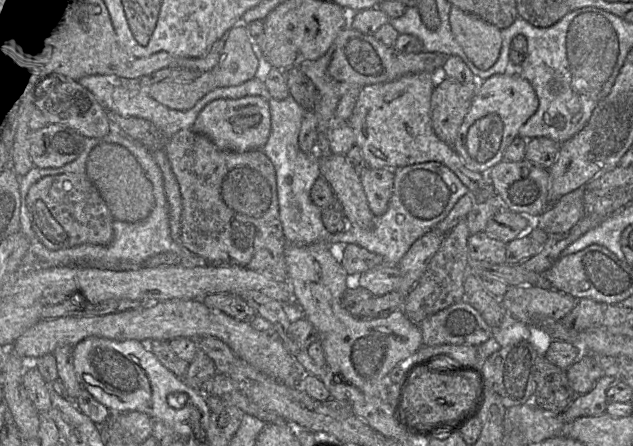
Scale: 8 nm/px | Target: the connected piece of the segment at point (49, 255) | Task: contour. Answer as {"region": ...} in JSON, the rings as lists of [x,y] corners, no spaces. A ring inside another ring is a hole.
{"region":[[[109,131],[107,135],[102,138],[84,138],[83,150],[80,155],[72,162],[54,169],[39,169],[32,167],[32,169],[20,179],[19,182],[20,193],[20,231],[29,239],[29,252],[37,259],[41,266],[49,267],[64,267],[64,266],[78,266],[91,267],[109,271],[121,270],[135,270],[144,265],[144,263],[157,254],[167,252],[173,249],[173,241],[170,232],[170,217],[169,206],[164,190],[163,174],[158,166],[154,155],[142,144],[131,140],[119,131]],[[112,143],[125,147],[131,155],[135,158],[141,170],[144,172],[146,178],[152,185],[153,210],[144,220],[136,223],[122,222],[119,220],[113,221],[114,237],[110,244],[93,245],[82,244],[72,248],[49,250],[38,239],[31,227],[26,207],[27,193],[32,185],[39,180],[63,174],[84,174],[86,169],[86,161],[91,150],[99,144]]]}

